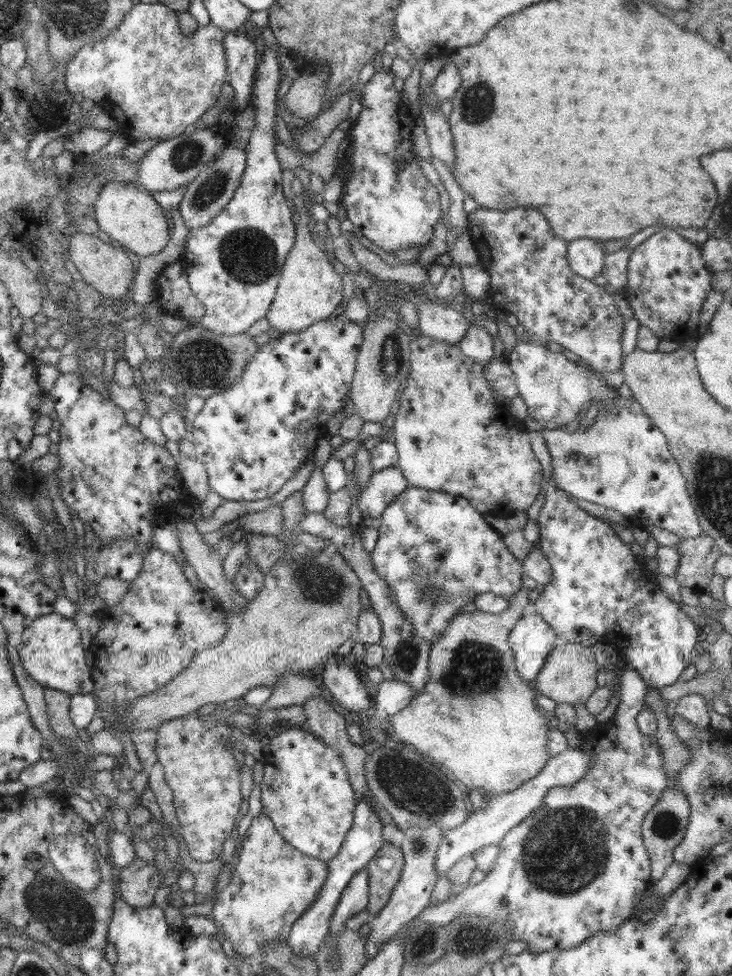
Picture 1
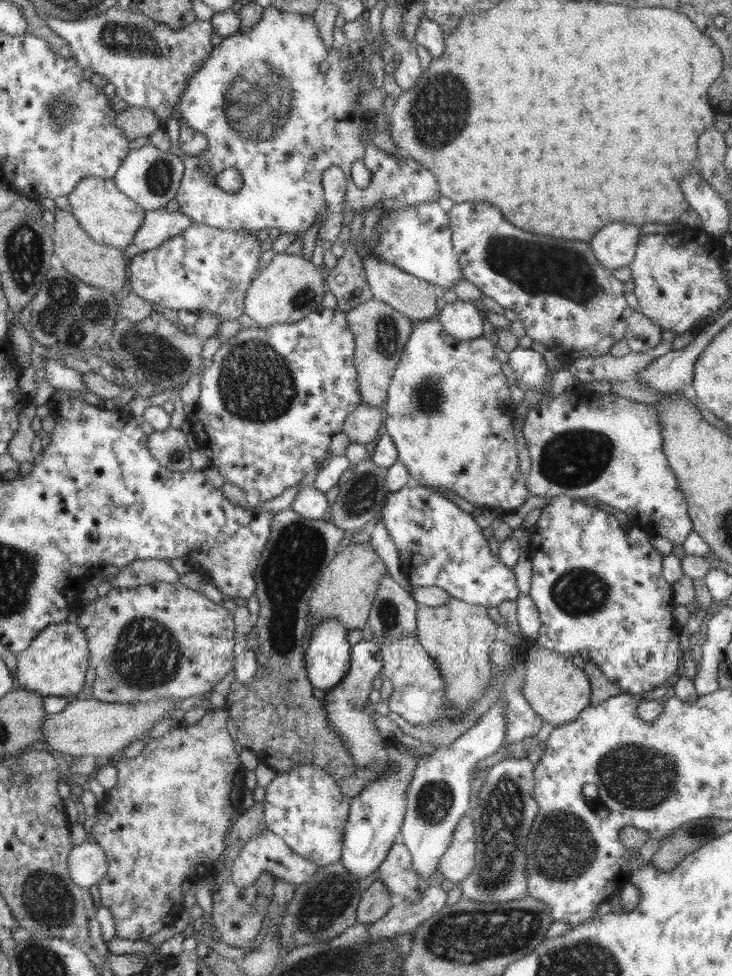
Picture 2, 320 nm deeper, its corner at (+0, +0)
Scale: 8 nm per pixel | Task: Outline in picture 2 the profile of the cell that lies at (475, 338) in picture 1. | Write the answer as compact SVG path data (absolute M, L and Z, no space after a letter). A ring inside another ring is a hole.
M473 301L442 303L436 318L450 336L460 340L489 335L487 323Z

